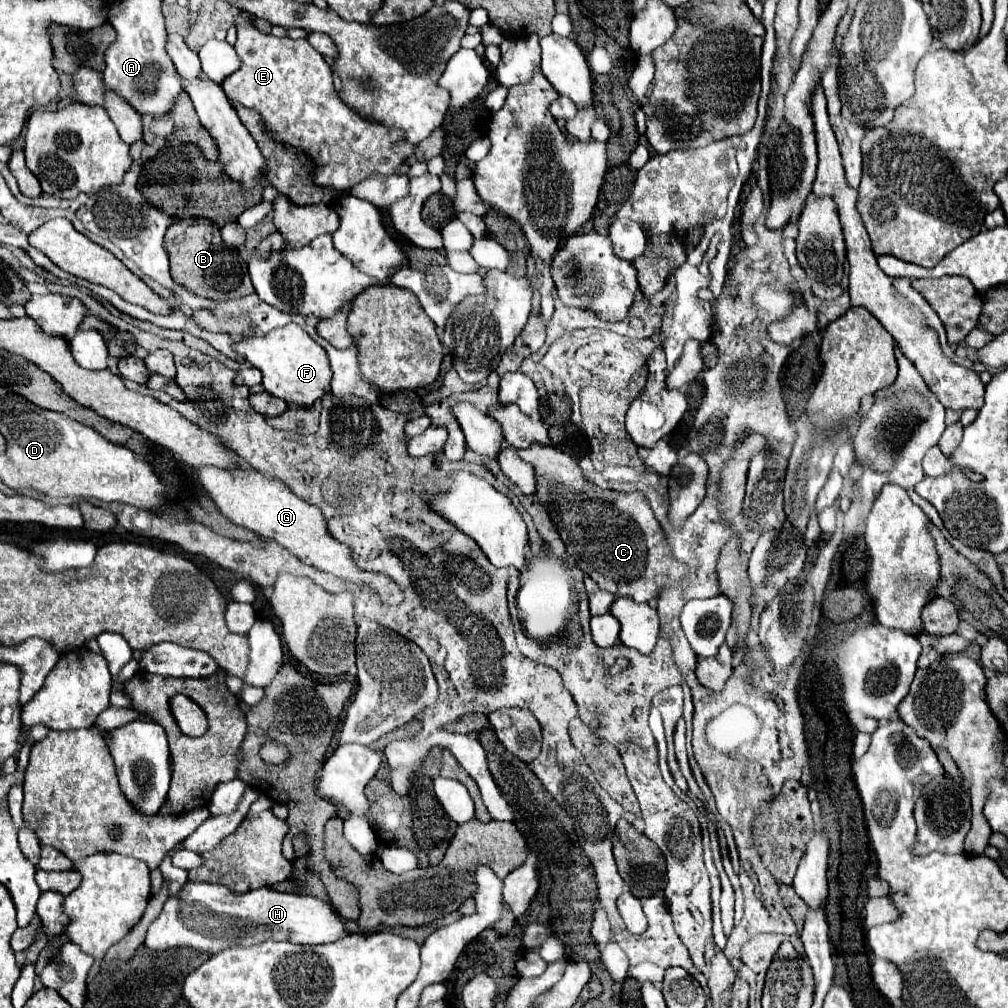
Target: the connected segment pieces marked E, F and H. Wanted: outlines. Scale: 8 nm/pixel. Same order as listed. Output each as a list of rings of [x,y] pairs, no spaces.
[[[238,20],[238,40],[234,44],[242,66],[230,78],[222,82],[222,88],[230,100],[240,102],[246,108],[254,108],[264,118],[266,126],[274,132],[278,142],[288,142],[306,150],[318,164],[314,182],[336,190],[350,190],[354,184],[368,178],[372,172],[396,174],[396,168],[414,152],[414,146],[402,140],[402,132],[388,130],[382,124],[362,120],[346,104],[340,102],[332,84],[332,70],[324,58],[308,44],[308,40],[292,40],[288,36],[278,38],[272,34],[258,32],[250,22]]]
[[[298,324],[276,328],[264,336],[242,338],[240,342],[232,342],[232,350],[262,372],[262,386],[276,398],[296,406],[312,406],[330,390],[332,372],[326,350],[320,348]]]
[[[186,882],[174,898],[166,900],[160,916],[150,924],[146,946],[154,952],[192,948],[214,956],[226,948],[260,944],[264,940],[288,940],[292,944],[314,946],[336,942],[346,934],[346,920],[328,902],[310,894],[276,892],[272,888],[234,894],[226,886]]]

